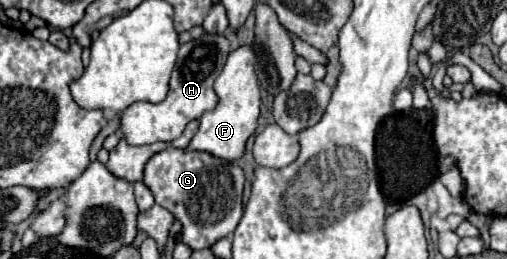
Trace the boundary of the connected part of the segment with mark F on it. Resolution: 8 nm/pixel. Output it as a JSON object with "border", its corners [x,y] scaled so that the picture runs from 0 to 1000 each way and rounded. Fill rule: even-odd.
{"border":[[[475,178],[452,208],[448,247],[432,286],[432,301],[424,309],[420,340],[428,363],[428,409],[393,456],[393,502],[365,579],[408,587],[424,610],[460,625],[479,602],[483,548],[503,510],[507,463],[511,463],[515,355],[511,355],[511,317],[503,286],[503,208],[491,178]]]}

